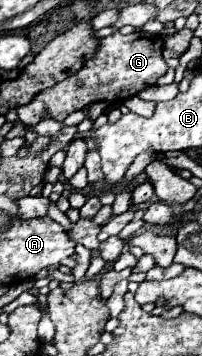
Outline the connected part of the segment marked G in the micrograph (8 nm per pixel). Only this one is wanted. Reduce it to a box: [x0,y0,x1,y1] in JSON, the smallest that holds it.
[16,31,168,127]

